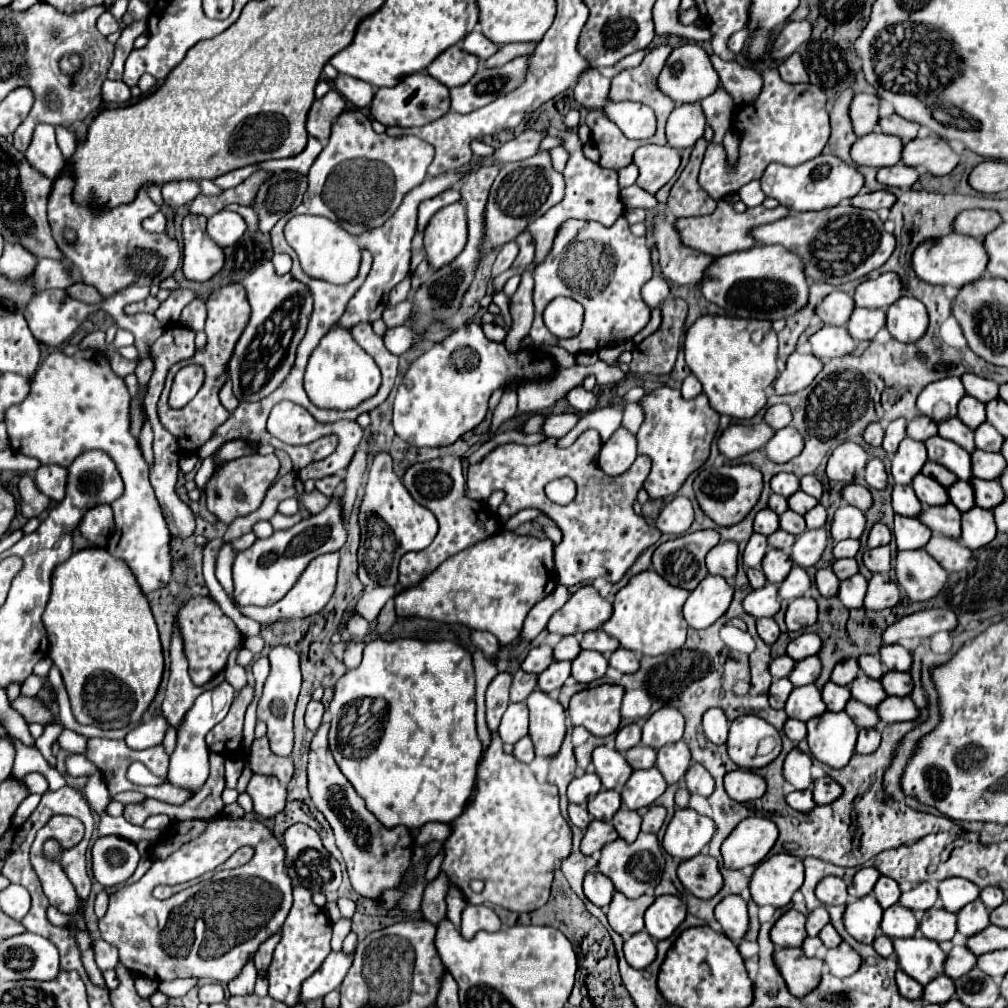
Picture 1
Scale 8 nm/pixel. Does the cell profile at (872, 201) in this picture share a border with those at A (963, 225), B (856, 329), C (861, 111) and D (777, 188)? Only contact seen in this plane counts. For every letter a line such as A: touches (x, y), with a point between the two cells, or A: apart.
A: apart
B: apart
C: apart
D: touches (856, 194)

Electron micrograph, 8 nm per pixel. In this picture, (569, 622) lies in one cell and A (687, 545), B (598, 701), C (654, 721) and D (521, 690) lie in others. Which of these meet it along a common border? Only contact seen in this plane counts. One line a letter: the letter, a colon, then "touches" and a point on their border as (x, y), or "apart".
A: apart
B: apart
C: apart
D: apart

